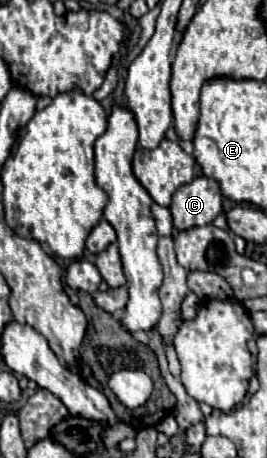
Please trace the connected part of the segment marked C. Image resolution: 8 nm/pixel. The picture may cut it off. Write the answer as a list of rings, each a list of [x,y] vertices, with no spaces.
[[[198,176],[190,184],[180,186],[172,196],[170,212],[176,230],[190,230],[210,224],[222,212],[222,192],[218,182]]]

